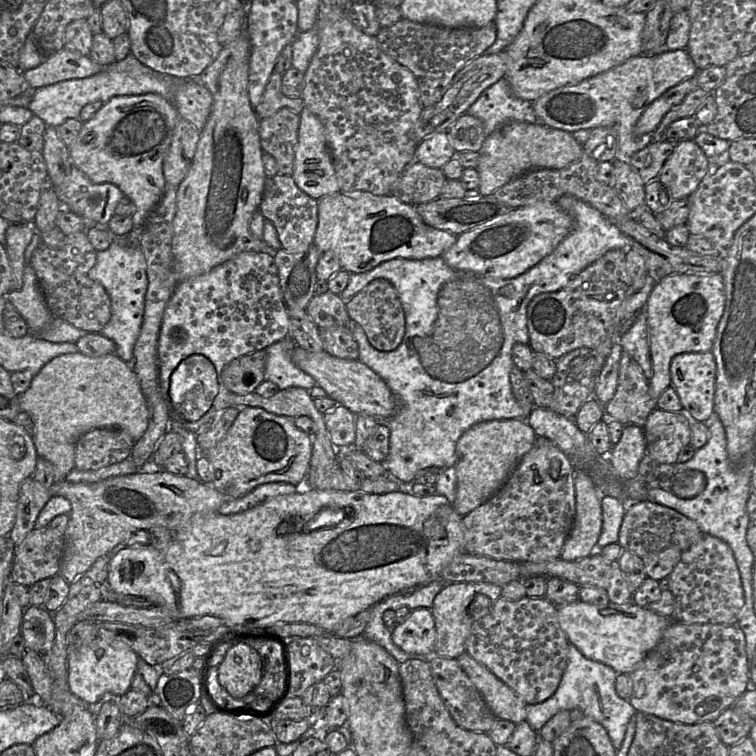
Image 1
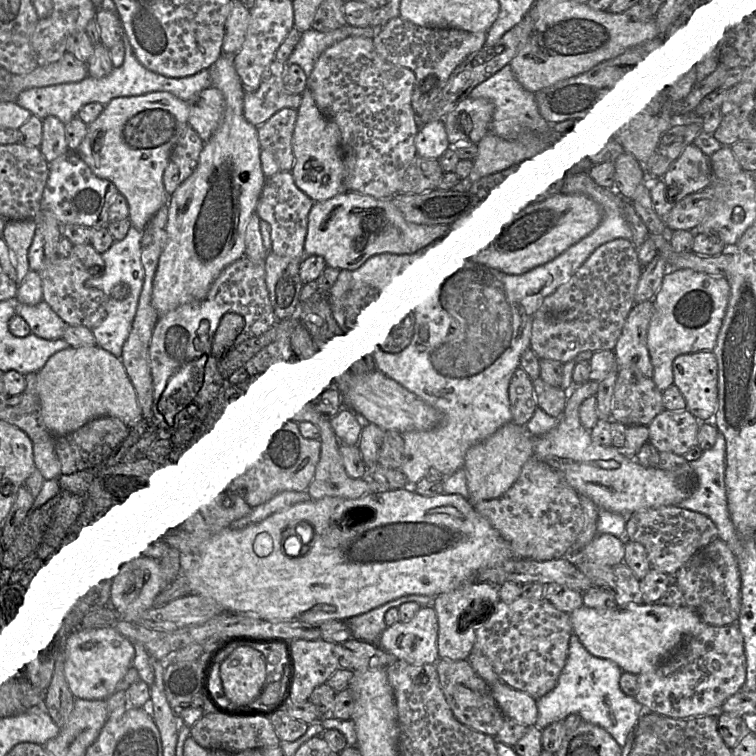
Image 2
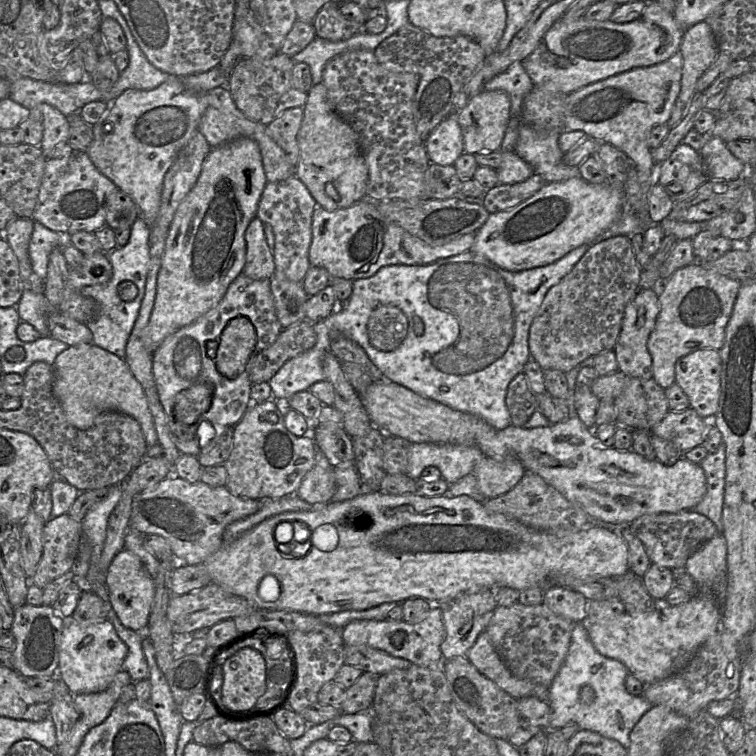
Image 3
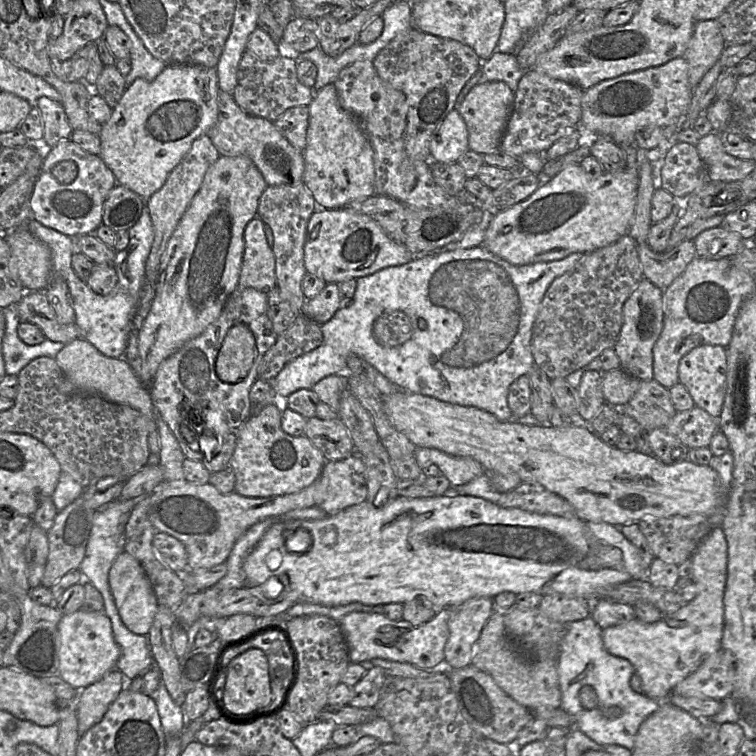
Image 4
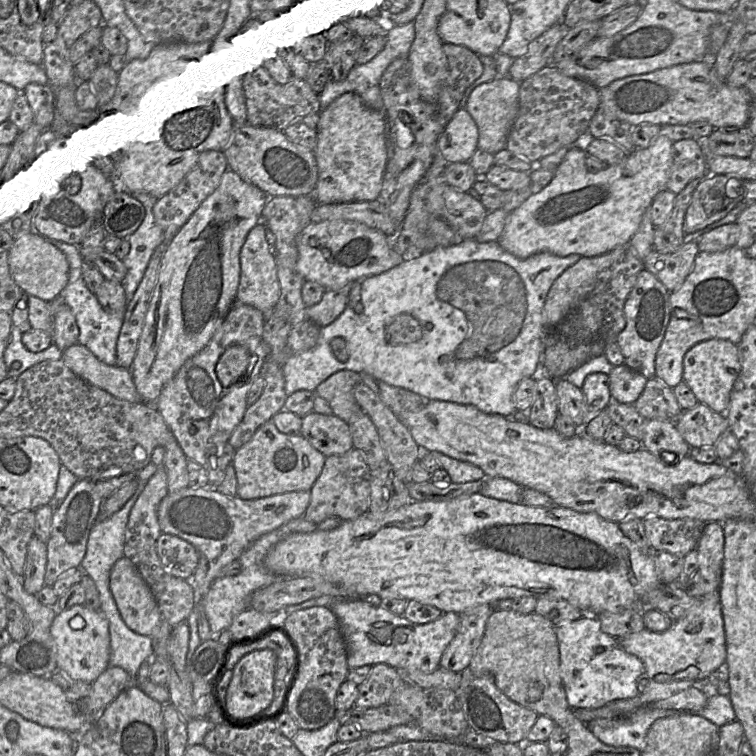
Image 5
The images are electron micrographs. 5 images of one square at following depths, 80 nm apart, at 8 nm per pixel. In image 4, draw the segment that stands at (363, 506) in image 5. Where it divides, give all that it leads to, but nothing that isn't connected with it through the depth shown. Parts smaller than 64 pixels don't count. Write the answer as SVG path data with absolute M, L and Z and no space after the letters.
M357 453L346 459L326 461L318 477L315 506L334 515L367 500L365 465Z

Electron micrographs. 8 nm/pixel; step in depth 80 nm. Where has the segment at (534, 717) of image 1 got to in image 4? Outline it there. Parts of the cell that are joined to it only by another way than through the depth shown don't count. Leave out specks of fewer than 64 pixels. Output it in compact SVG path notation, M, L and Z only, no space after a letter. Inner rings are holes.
M591 616L566 625L560 643L557 673L561 692L560 708L574 717L575 728L599 744L616 744L632 750L639 726L660 706L659 701L631 689L630 678L635 674L633 665L605 649L602 629ZM585 685L592 686L596 691L598 704L593 709L585 709L580 702L579 691ZM612 707L620 708L621 714L608 717L606 712Z

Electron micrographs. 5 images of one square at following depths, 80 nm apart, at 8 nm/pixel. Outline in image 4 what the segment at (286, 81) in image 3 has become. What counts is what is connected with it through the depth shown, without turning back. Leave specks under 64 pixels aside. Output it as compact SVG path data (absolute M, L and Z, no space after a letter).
M245 51L238 68L238 82L233 91L237 105L247 114L274 122L286 110L308 106L315 94L314 88L301 84L297 78L297 60L284 53L273 61L263 61L250 51Z

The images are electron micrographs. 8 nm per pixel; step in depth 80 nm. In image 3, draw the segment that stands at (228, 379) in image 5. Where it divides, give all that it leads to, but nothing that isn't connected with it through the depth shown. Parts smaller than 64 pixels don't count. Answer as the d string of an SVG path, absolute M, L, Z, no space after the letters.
M245 316L233 318L223 330L216 351L215 365L218 372L228 379L235 379L244 372L254 351L256 332Z

